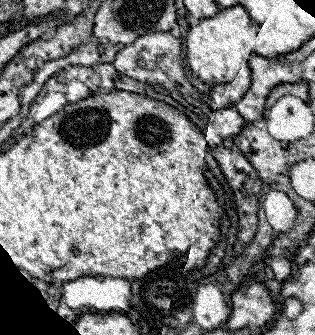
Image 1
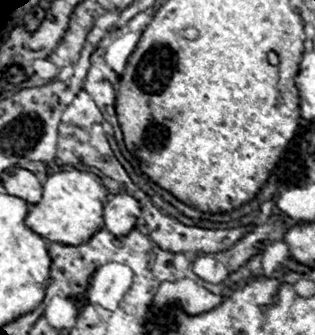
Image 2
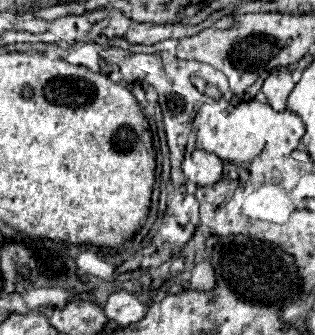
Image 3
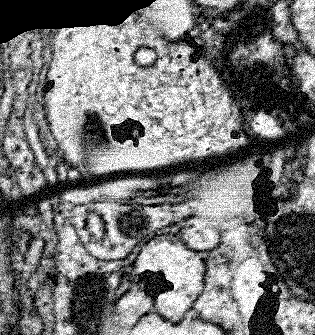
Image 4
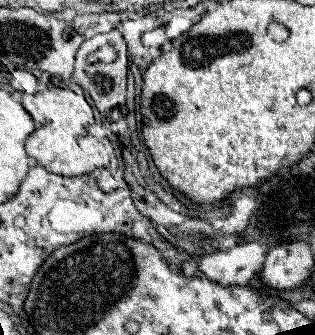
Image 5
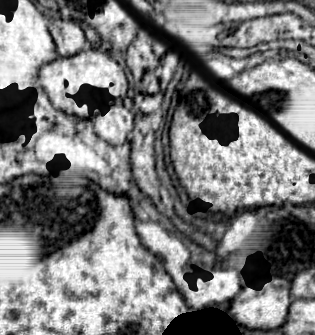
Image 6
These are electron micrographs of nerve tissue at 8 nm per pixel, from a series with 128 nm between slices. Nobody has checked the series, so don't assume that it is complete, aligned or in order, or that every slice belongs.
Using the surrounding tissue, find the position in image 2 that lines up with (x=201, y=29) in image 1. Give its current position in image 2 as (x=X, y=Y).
(x=53, y=185)

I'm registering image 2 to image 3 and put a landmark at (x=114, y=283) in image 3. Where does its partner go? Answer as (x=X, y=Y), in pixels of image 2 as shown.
(x=266, y=231)

